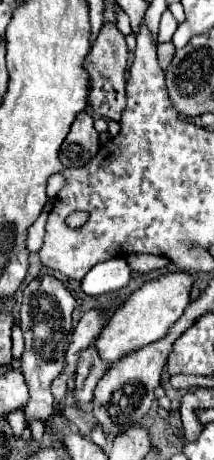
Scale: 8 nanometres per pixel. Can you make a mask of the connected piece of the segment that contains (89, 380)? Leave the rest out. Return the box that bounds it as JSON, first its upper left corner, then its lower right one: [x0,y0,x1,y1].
[74,346,106,406]

